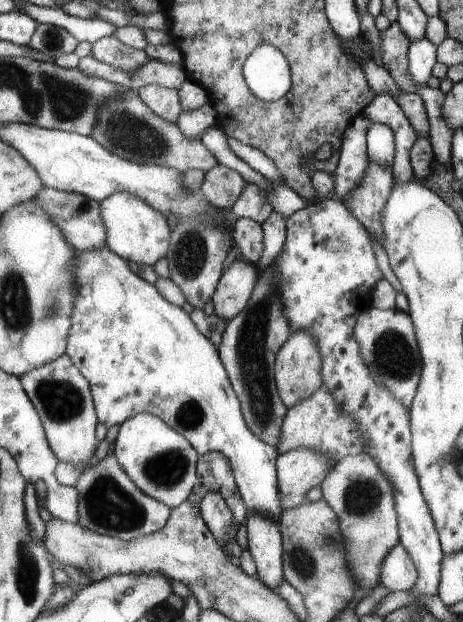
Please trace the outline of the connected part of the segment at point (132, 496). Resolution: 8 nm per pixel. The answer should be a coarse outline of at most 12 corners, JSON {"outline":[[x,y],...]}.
{"outline":[[115,454],[74,486],[79,524],[123,541],[172,512],[130,480]]}

